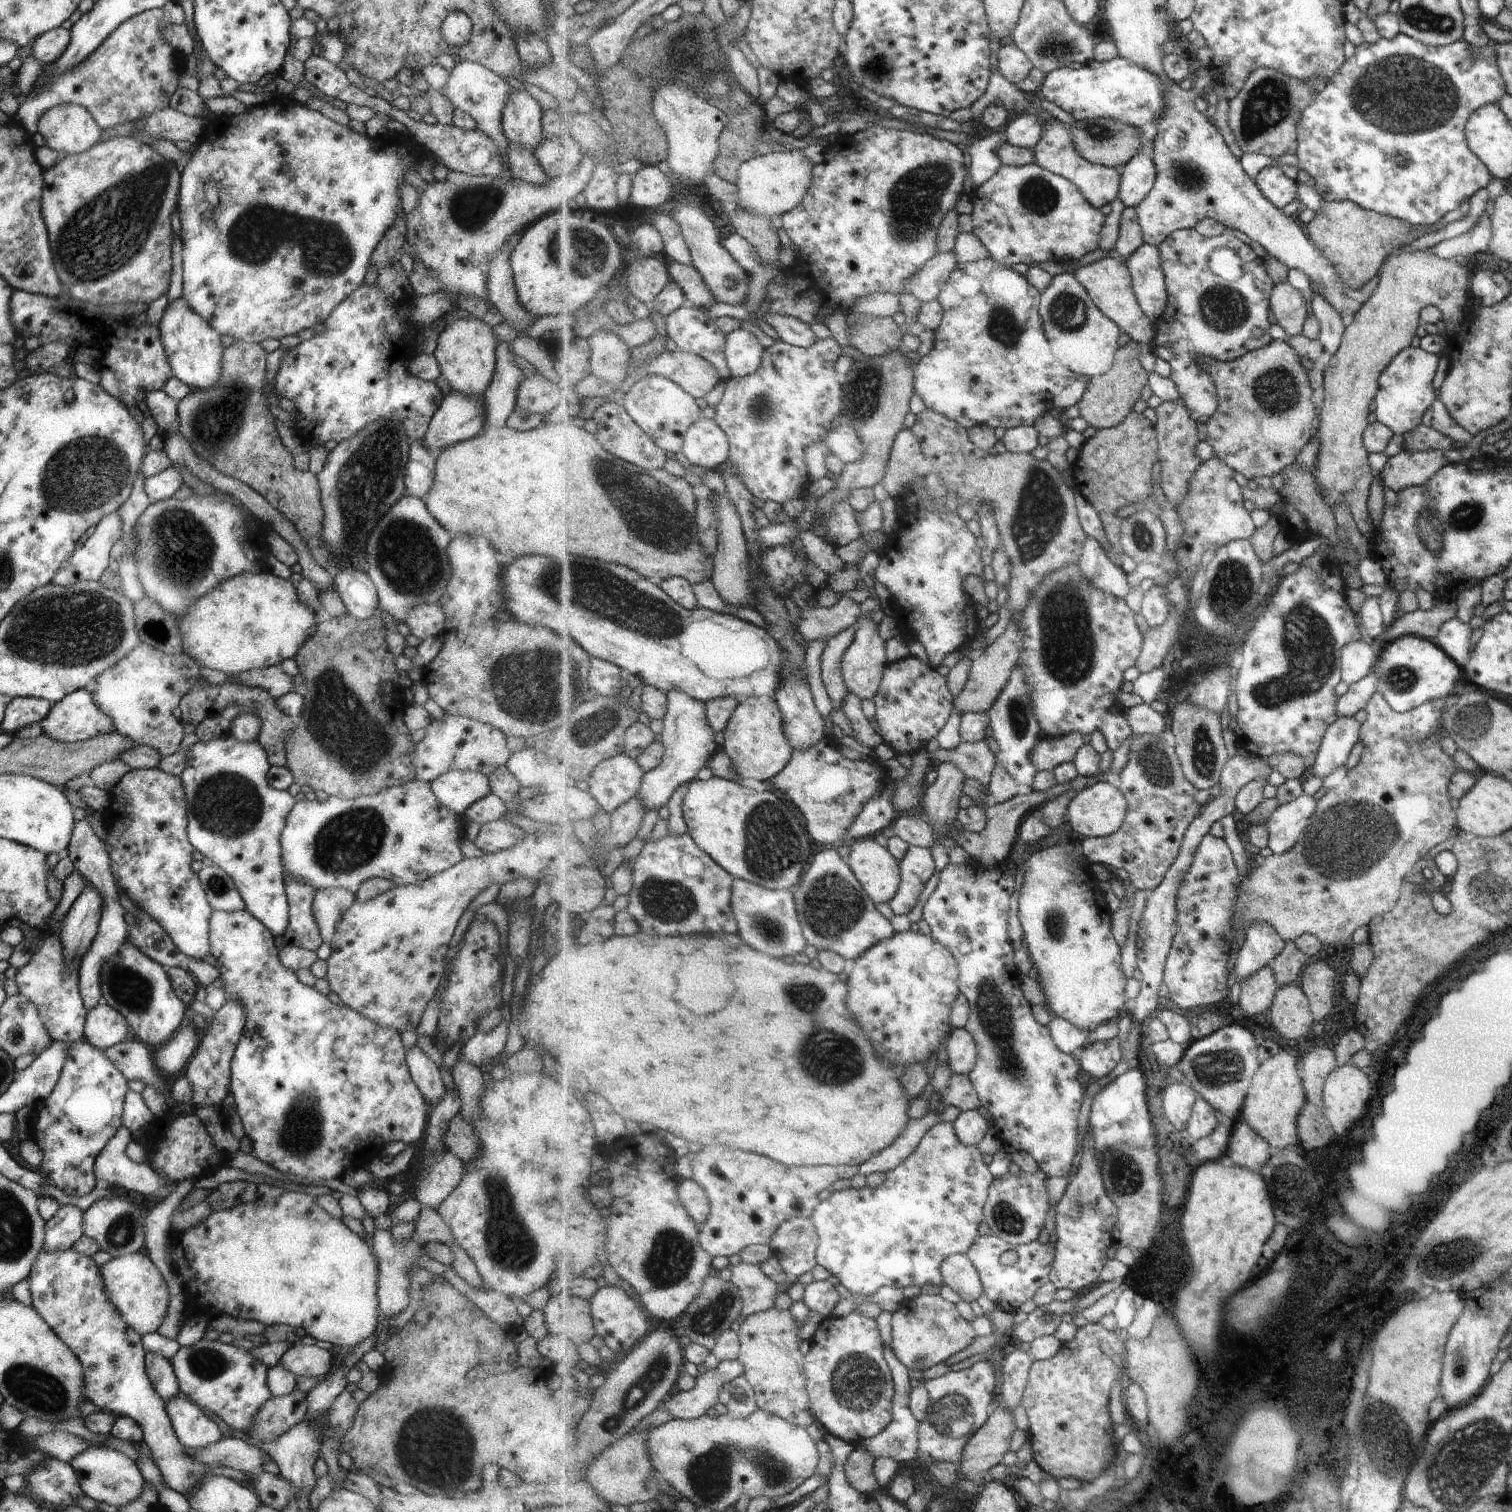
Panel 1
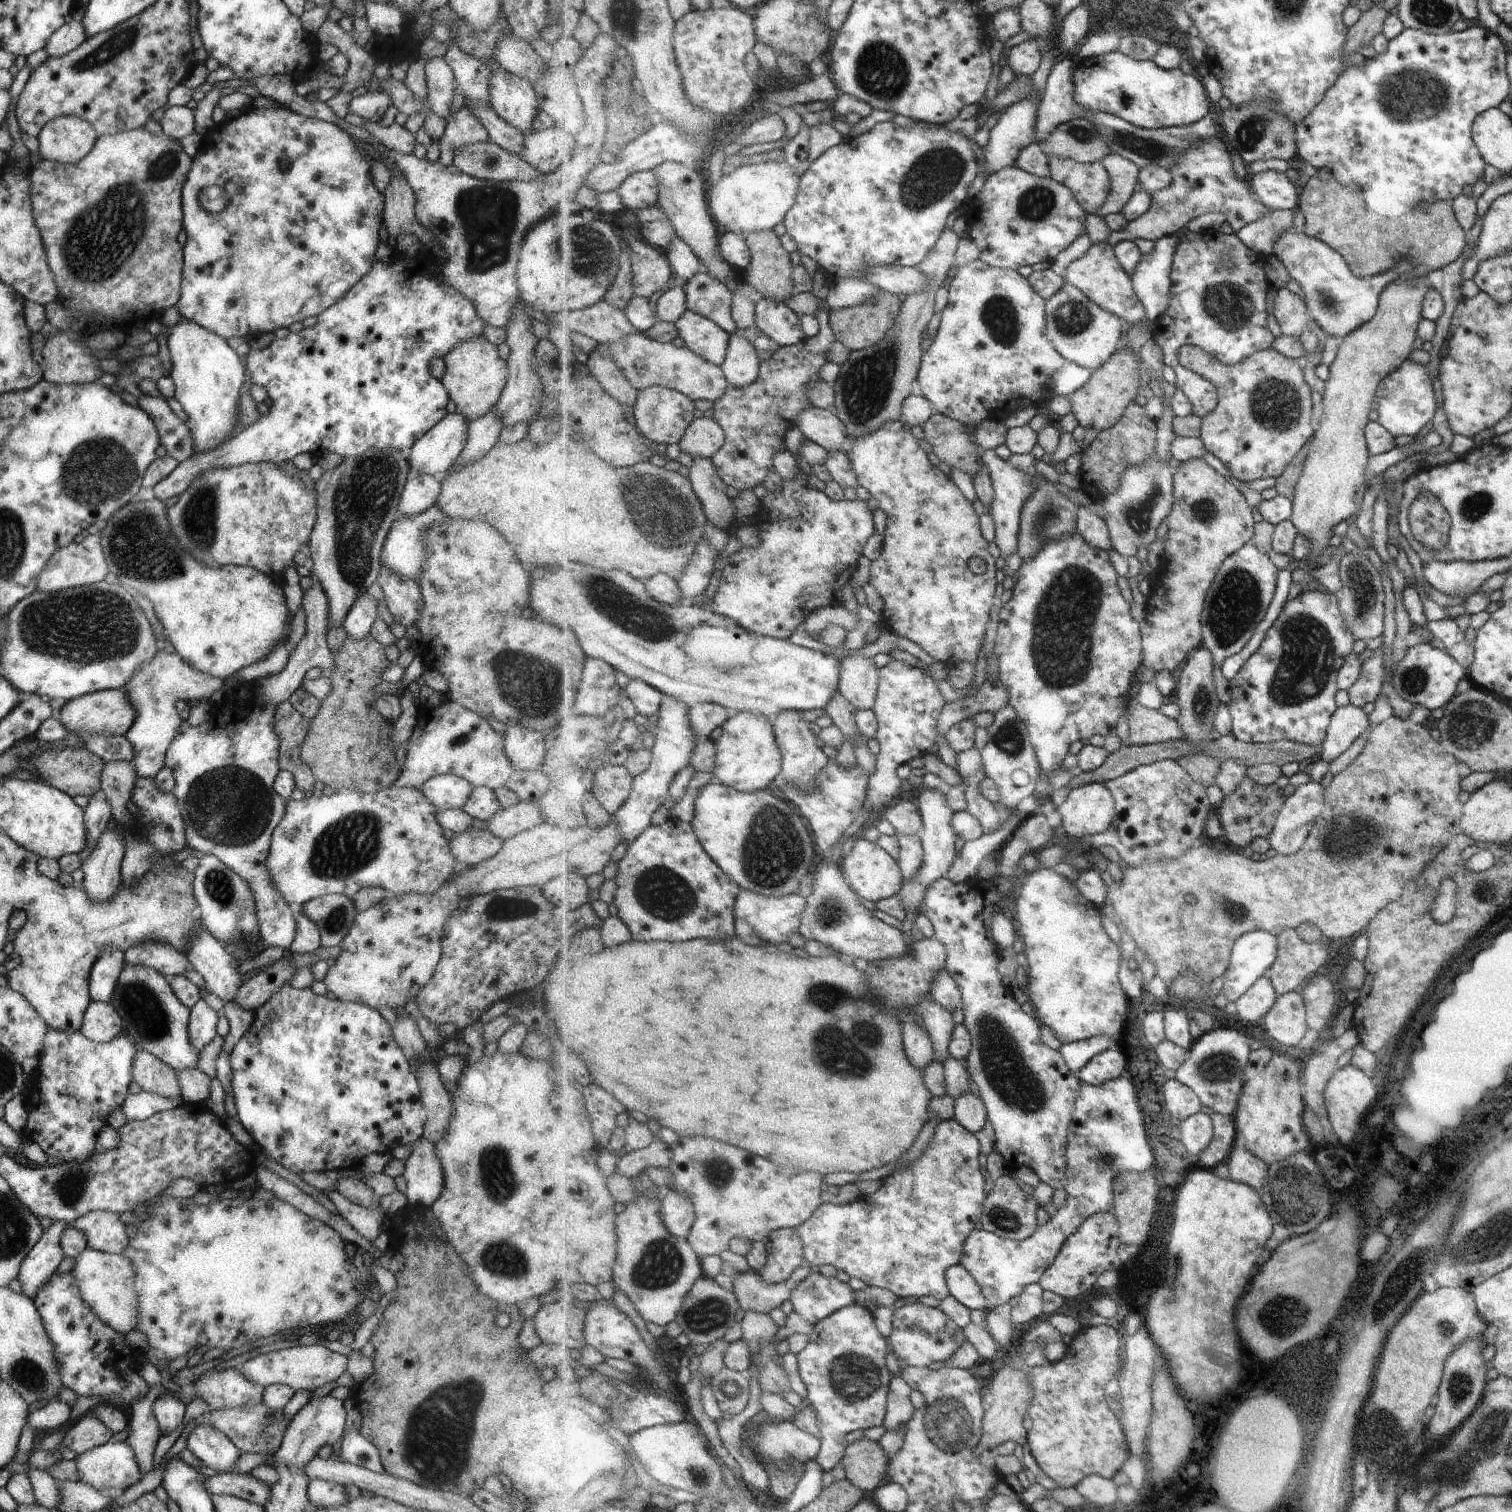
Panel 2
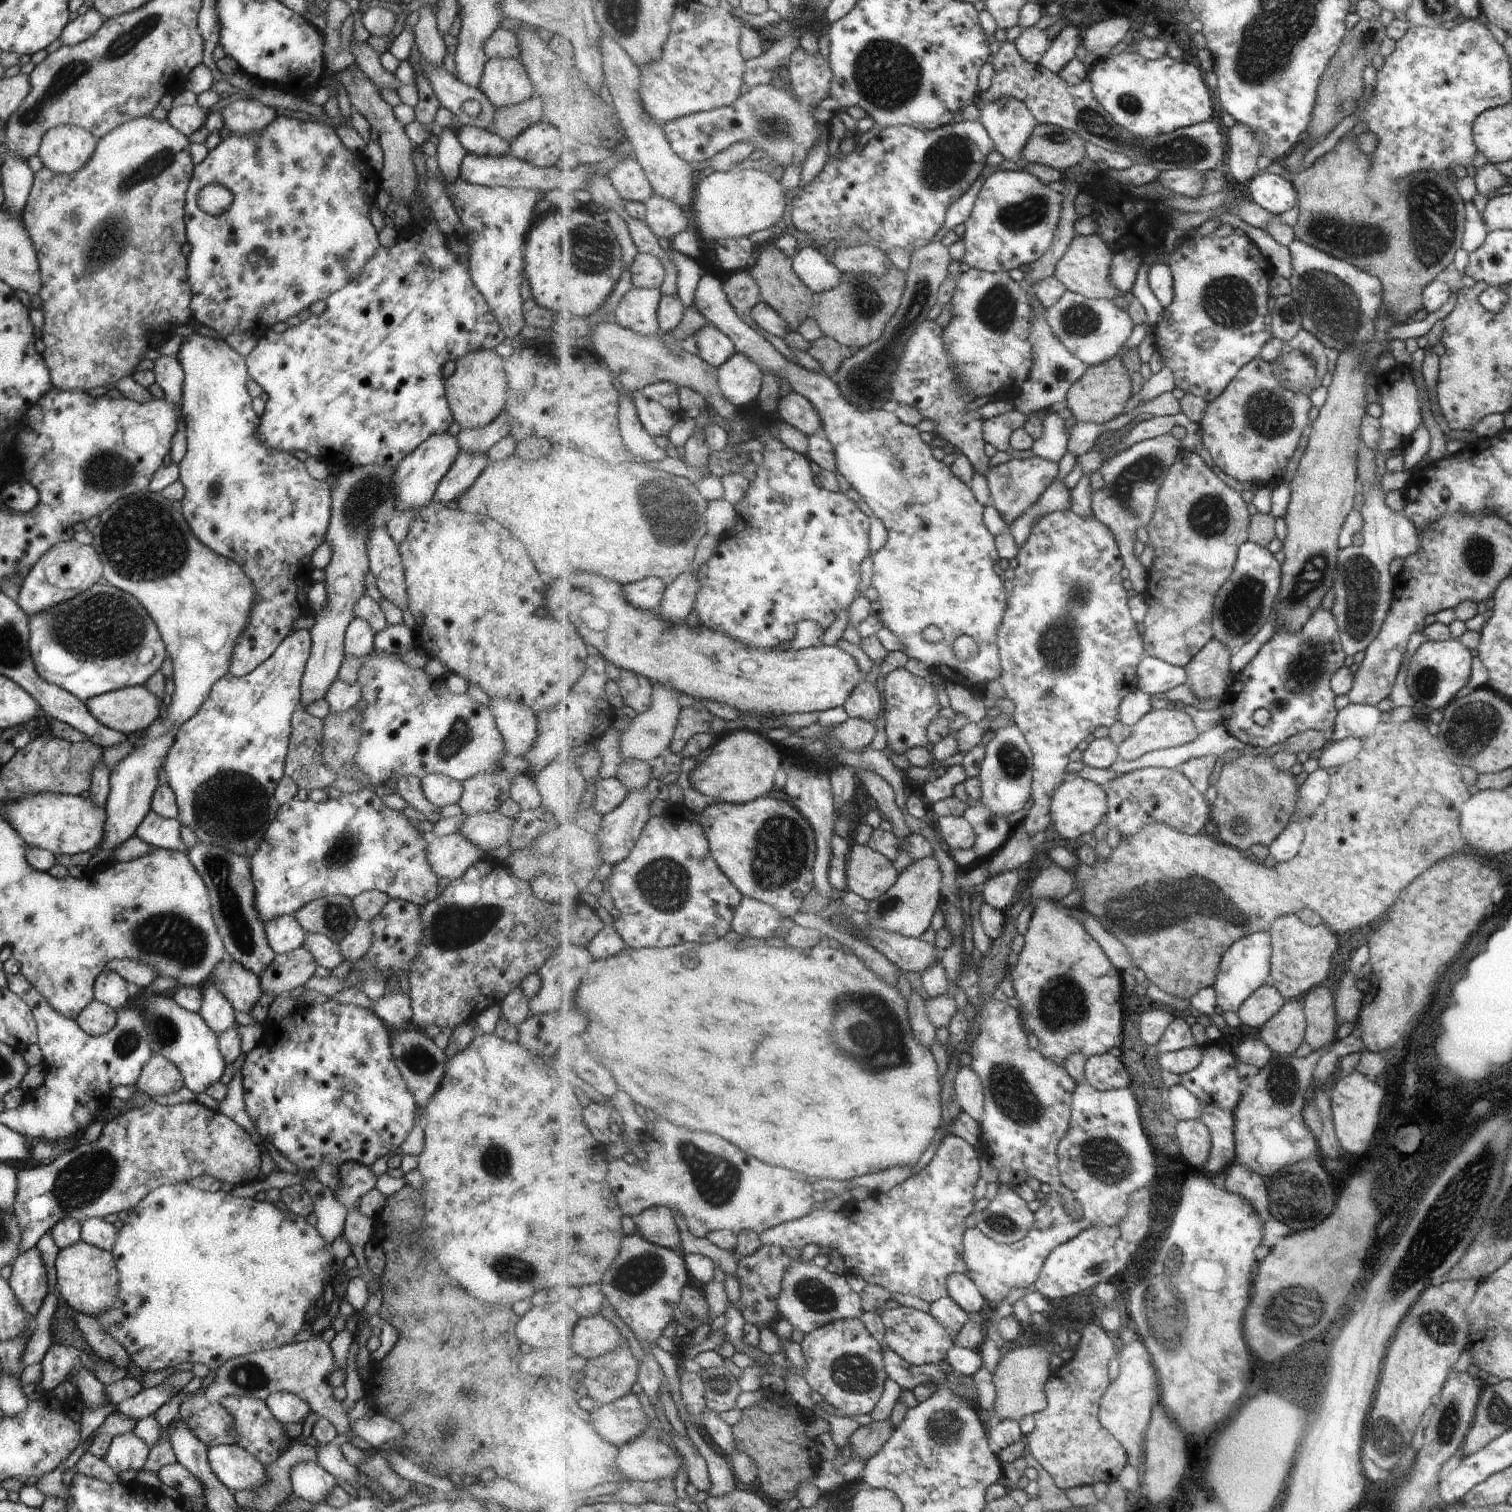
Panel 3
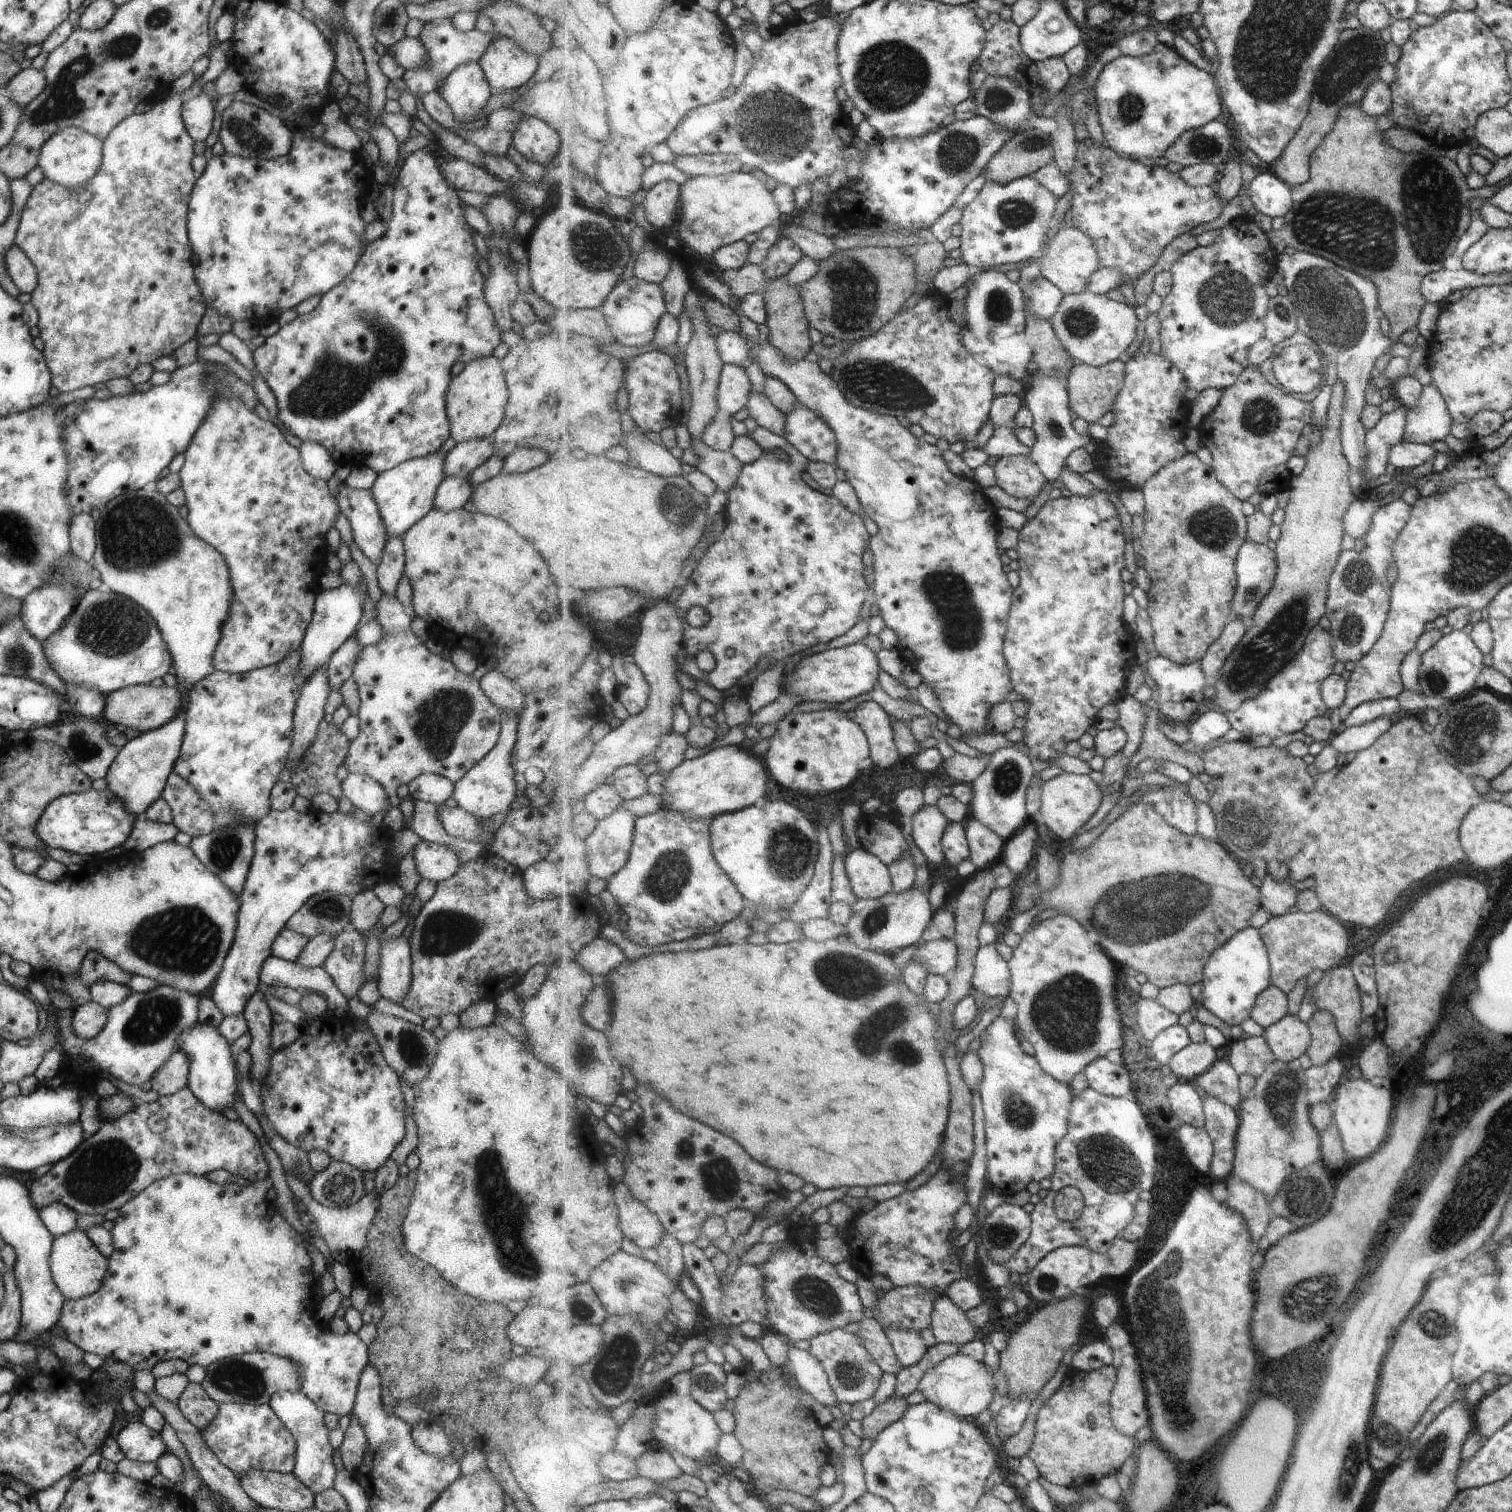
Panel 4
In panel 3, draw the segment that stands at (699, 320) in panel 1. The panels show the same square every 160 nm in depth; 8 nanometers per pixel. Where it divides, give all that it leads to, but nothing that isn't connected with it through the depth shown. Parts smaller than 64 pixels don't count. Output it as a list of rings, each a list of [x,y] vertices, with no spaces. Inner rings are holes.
[[[707,325],[695,334],[698,355],[714,367],[720,367],[735,354],[736,346],[719,327]]]

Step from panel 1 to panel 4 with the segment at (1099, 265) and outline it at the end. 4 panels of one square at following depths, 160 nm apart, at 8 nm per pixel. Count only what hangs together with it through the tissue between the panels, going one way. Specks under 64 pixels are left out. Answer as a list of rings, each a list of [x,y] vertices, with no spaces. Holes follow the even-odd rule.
[[[1076,227],[1057,228],[1051,233],[1039,262],[1042,276],[1053,282],[1066,296],[1086,292],[1089,276],[1100,270],[1101,266],[1093,240]]]

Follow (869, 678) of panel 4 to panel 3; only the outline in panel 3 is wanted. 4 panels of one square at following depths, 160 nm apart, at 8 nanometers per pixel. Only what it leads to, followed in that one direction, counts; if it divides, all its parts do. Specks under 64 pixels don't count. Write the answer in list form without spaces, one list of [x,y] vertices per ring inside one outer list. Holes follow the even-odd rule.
[[[575,572],[571,578],[563,576],[544,588],[542,615],[556,621],[571,621],[593,652],[599,652],[619,669],[627,669],[649,677],[652,683],[665,685],[692,696],[693,699],[728,704],[744,713],[799,714],[823,712],[845,706],[853,689],[865,681],[857,659],[849,652],[833,646],[821,645],[805,650],[760,649],[744,645],[723,631],[716,631],[700,624],[689,628],[685,623],[671,624],[657,613],[636,607],[623,596],[617,582],[597,574]]]

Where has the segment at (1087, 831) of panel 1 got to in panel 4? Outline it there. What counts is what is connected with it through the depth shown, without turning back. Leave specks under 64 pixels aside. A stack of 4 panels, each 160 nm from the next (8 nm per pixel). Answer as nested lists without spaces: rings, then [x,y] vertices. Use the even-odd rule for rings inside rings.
[[[1067,772],[1044,783],[1040,795],[1042,803],[1037,818],[1061,839],[1070,841],[1077,835],[1077,830],[1085,826],[1097,814],[1105,798],[1105,793],[1101,792],[1099,785],[1095,784],[1089,776]]]

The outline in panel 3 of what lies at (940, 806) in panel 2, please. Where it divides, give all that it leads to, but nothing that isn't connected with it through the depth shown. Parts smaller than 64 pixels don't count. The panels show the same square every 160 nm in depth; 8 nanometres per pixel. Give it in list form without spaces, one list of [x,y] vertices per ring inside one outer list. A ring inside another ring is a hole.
[[[936,856],[915,860],[899,875],[898,881],[891,890],[882,897],[870,901],[867,912],[868,929],[883,927],[885,930],[895,931],[906,937],[919,938],[923,932],[929,930],[931,920],[943,902],[942,882],[942,868]]]

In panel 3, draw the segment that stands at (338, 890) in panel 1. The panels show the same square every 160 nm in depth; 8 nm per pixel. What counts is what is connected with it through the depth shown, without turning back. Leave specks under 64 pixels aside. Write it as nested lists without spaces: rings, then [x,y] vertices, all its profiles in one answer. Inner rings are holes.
[[[325,895],[309,901],[292,915],[305,932],[319,933],[338,943],[358,923],[352,899],[343,895]]]

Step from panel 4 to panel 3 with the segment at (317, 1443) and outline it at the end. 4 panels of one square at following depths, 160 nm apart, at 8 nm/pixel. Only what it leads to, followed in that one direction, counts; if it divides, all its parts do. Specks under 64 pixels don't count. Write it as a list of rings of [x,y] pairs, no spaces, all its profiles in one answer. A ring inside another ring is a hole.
[[[273,1391],[266,1396],[264,1403],[281,1424],[302,1423],[303,1418],[311,1413],[311,1406],[293,1393]],[[312,1461],[295,1463],[290,1470],[289,1478],[289,1490],[293,1496],[313,1505],[323,1502],[329,1490],[336,1486],[334,1477],[317,1462]]]

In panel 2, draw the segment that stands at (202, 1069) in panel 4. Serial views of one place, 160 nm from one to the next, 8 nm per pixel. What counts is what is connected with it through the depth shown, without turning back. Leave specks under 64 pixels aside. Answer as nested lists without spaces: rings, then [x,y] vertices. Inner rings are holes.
[[[125,965],[115,979],[115,986],[108,1002],[119,1015],[123,1033],[144,1051],[161,1059],[176,1071],[195,1067],[198,1050],[188,1038],[188,1012],[168,983],[168,978],[159,971],[144,966]]]

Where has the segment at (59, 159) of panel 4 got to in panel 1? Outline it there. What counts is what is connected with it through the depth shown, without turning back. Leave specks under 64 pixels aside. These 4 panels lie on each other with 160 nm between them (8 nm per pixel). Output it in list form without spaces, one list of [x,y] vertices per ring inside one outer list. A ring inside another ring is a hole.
[[[63,103],[49,107],[36,122],[38,143],[47,148],[77,154],[99,142],[101,129],[80,104]]]

